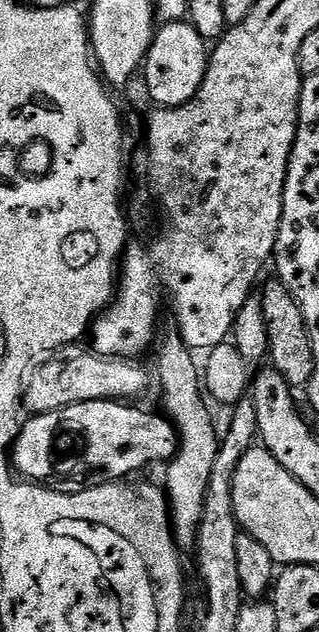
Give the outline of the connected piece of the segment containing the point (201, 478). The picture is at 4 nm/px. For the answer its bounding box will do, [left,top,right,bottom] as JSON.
[156,334,218,549]

